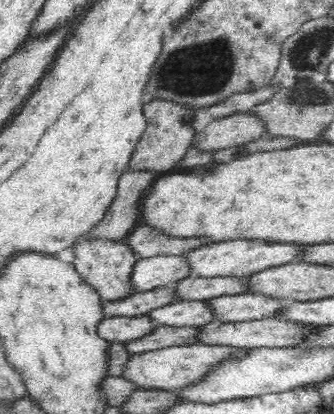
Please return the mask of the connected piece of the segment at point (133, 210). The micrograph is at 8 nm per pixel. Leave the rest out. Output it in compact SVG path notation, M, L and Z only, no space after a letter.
M127 171L118 179L118 188L113 203L101 223L97 223L87 238L105 238L107 240L125 241L128 233L140 221L140 205L144 191L160 176L152 172Z

